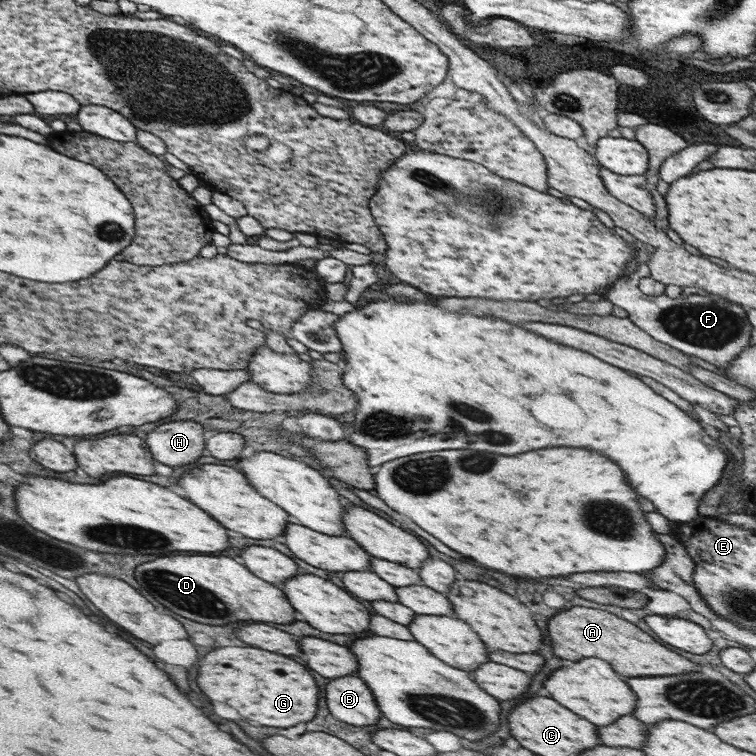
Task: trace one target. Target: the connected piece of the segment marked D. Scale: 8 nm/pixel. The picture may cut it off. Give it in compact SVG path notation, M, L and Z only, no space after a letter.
M164 556L137 566L135 579L160 604L194 622L224 626L244 620L276 624L290 624L294 620L294 608L282 590L260 580L228 556Z

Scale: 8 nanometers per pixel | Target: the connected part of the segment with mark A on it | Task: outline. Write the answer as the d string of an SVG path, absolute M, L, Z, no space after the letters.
M574 606L566 612L554 614L548 620L548 638L552 642L552 650L556 656L566 660L582 660L584 658L602 658L618 674L624 674L628 678L636 676L666 676L693 673L701 671L696 663L682 657L664 644L658 644L650 634L638 628L633 623L626 622L622 618L616 618L610 612L594 610L594 608L582 608Z

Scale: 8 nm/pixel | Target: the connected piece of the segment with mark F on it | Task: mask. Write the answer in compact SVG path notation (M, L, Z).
M646 262L641 263L633 274L616 280L603 297L628 312L630 321L650 334L652 339L668 344L688 356L702 358L724 370L748 347L752 325L746 318L746 308L712 294L690 294L687 298L682 295L669 298L666 294L647 296L638 289L640 278L650 278L650 268Z

